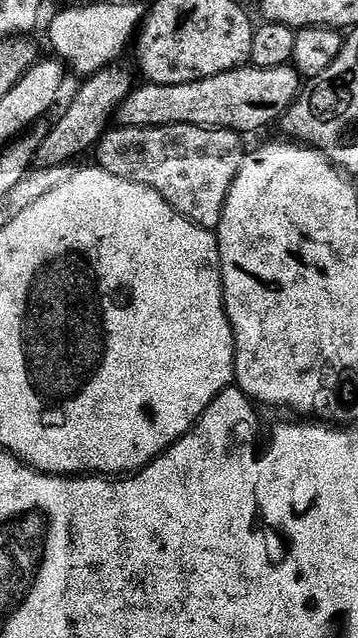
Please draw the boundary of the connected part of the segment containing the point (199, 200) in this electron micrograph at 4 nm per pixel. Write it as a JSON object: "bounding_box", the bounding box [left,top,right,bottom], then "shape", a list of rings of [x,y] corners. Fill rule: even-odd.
{"bounding_box":[93,126,245,232],"shape":[[[119,126],[108,129],[100,138],[99,145],[94,147],[93,155],[95,154],[94,161],[100,170],[113,172],[113,176],[128,178],[137,184],[153,188],[178,214],[215,232],[218,231],[233,180],[243,163],[245,147],[242,141],[244,139],[236,131],[216,130],[210,126]]]}

